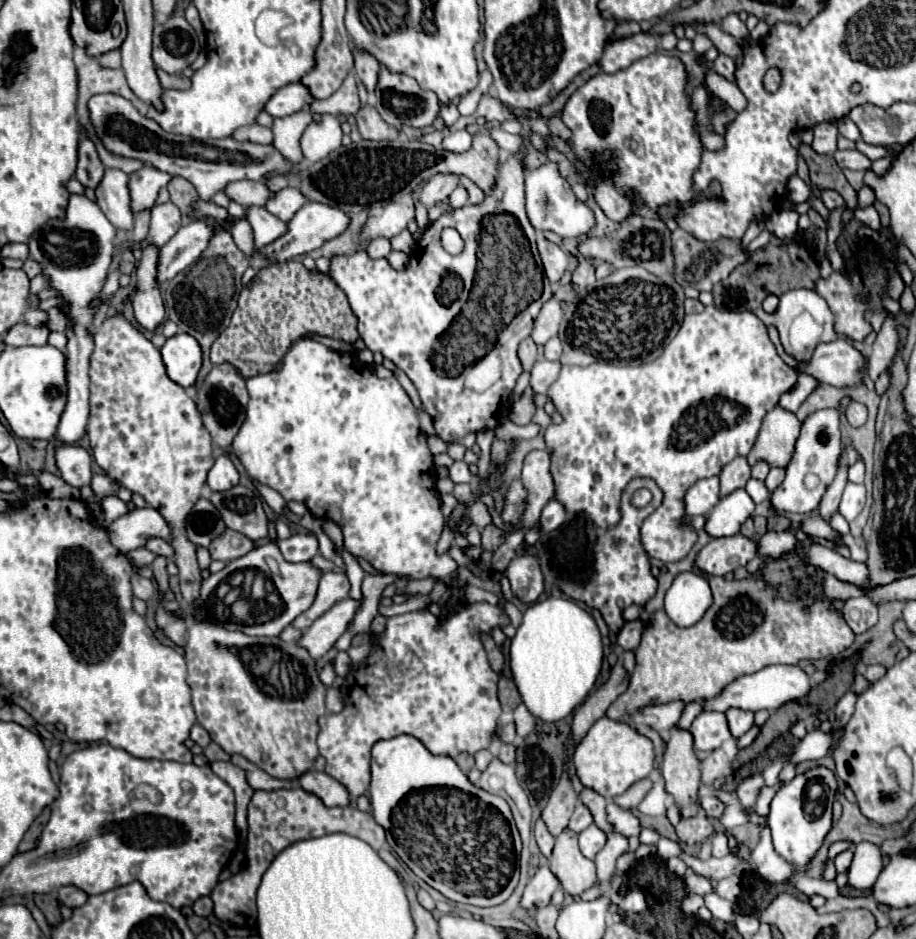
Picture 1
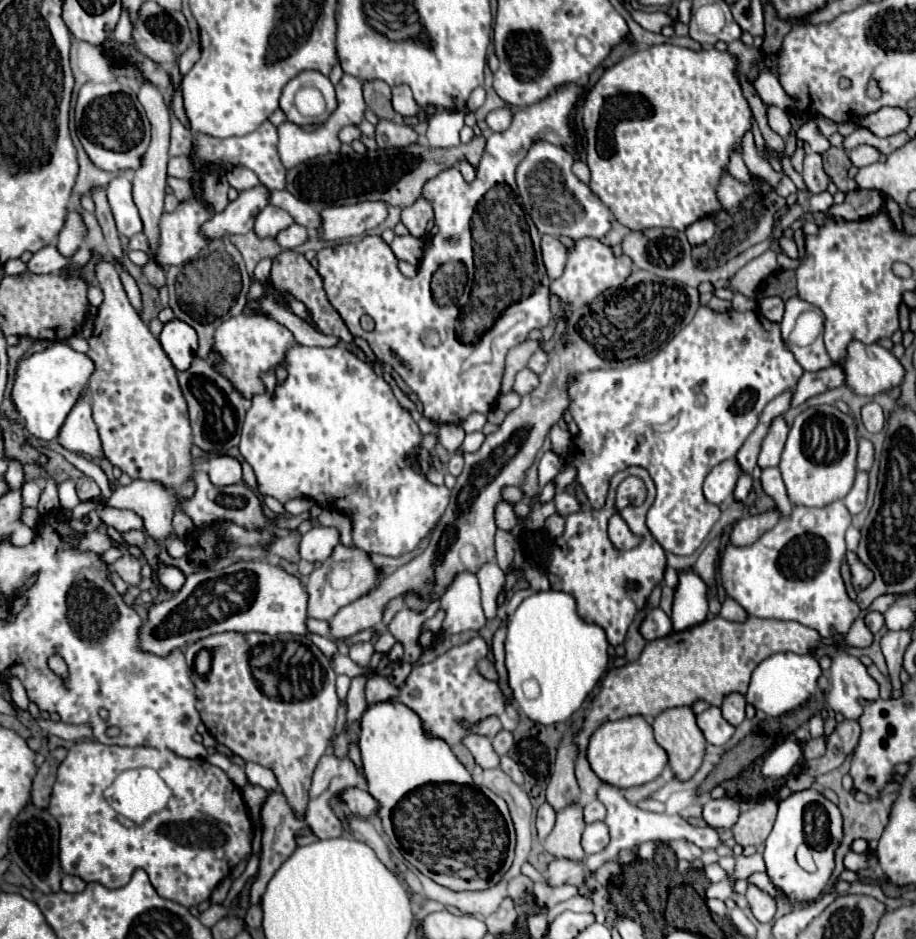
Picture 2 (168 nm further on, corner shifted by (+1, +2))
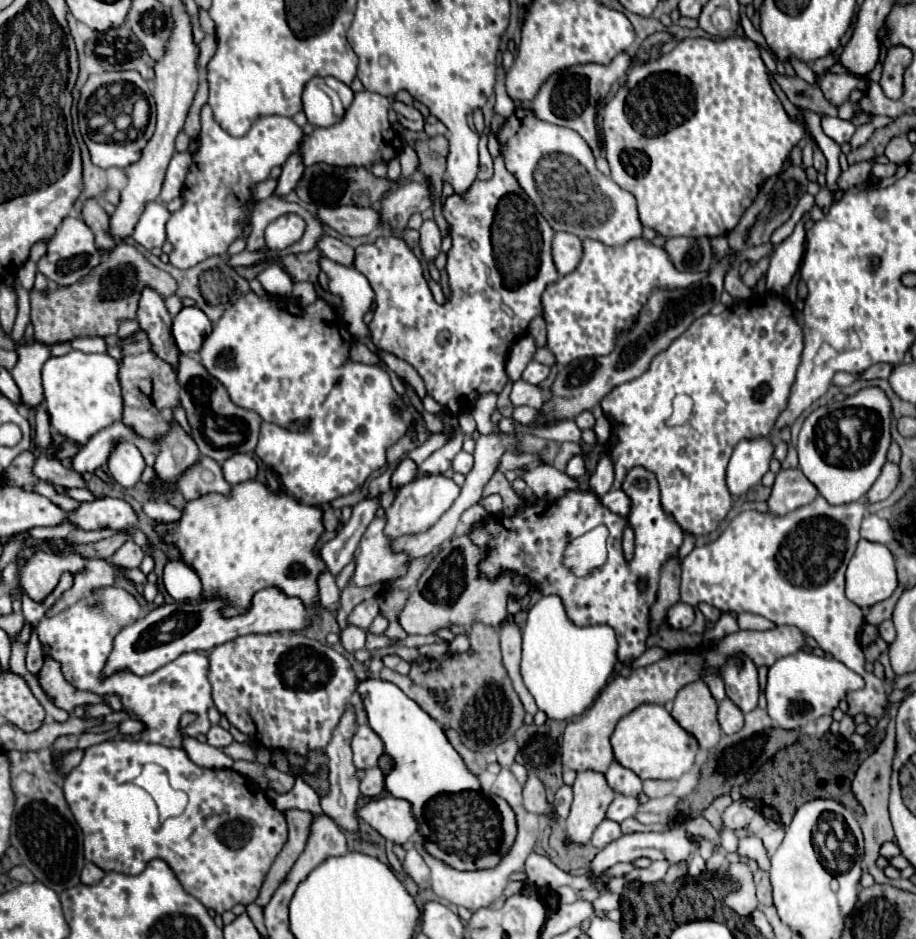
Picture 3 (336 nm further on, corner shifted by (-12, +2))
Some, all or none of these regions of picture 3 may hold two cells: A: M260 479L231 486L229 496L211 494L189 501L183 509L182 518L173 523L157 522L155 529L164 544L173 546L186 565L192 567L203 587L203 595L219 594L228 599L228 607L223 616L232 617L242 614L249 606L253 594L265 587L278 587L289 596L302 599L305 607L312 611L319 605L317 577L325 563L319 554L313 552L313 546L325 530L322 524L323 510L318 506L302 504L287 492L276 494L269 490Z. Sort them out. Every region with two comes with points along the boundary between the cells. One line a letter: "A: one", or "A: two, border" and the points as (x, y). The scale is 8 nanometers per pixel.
A: one

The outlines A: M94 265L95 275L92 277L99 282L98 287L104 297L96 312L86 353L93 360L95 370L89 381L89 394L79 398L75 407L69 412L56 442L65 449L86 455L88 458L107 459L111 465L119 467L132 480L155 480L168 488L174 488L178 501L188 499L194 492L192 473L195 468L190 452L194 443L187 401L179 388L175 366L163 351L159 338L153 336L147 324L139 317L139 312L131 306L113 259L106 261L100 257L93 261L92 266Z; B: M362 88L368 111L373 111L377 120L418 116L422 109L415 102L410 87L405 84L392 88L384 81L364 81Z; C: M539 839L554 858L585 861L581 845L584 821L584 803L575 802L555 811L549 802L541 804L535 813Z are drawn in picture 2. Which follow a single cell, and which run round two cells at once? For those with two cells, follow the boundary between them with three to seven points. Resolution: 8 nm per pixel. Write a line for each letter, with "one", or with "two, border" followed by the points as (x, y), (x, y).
A: two, border (89, 394), (91, 416), (97, 427), (103, 455), (106, 458)
B: two, border (392, 88), (391, 106), (397, 116)
C: two, border (556, 812), (552, 829), (542, 842)

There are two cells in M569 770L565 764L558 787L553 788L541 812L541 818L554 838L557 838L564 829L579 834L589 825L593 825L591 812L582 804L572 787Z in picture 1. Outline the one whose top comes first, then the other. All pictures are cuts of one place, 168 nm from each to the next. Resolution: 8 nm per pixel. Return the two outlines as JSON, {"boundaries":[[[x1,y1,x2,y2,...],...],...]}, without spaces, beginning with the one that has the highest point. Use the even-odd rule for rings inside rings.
{"boundaries":[[[565,764,558,787,553,788,547,804,541,812,541,818,546,824,548,832,554,838,557,838,561,831,567,829,576,804,580,801,579,796,572,787,569,770,569,767]],[[579,801,576,804,575,811,571,815,567,829,579,834,589,825,593,825,591,812,585,807,584,804,582,804,581,801]]]}

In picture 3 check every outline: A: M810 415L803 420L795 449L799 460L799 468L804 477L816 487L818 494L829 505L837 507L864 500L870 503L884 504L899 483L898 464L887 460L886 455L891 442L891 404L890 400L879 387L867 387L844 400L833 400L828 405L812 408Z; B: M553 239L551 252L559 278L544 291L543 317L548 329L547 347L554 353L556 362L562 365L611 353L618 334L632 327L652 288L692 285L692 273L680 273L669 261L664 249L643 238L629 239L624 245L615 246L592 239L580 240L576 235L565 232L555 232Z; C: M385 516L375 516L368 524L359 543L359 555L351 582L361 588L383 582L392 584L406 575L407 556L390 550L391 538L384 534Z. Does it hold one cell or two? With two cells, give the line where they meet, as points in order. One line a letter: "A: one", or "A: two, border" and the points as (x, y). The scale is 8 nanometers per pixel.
A: two, border (887, 460), (883, 463), (876, 480), (865, 493), (864, 499)
B: two, border (582, 240), (582, 252), (579, 263), (570, 272), (559, 276)
C: one

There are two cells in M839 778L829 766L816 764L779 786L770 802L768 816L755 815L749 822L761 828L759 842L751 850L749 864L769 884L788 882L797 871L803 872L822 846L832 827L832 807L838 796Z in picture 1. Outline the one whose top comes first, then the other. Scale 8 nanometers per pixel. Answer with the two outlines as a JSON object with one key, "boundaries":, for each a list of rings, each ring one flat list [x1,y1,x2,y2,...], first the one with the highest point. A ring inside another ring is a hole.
{"boundaries":[[[816,764,779,786,770,802,768,823,774,849,799,872,811,862,832,827,832,807,838,796,839,778,829,766]],[[755,815,749,822,758,824,761,828,759,842,751,850,752,858,749,864,769,884,788,882,797,870,774,849,768,816]]]}

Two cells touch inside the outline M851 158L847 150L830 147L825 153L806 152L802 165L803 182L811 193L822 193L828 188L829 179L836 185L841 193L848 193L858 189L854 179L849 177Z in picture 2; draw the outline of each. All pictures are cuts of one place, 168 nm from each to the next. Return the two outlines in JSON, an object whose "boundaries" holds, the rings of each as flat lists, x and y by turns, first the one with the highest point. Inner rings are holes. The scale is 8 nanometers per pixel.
{"boundaries":[[[830,147,828,151,822,153,822,157,825,173,827,173,828,177,841,193,846,194,848,191,858,189,856,181,847,175,852,165,847,150,838,147]],[[806,152,803,160,802,173,806,189,811,193,822,193,828,188,829,177,825,173,823,157,820,153]]]}

